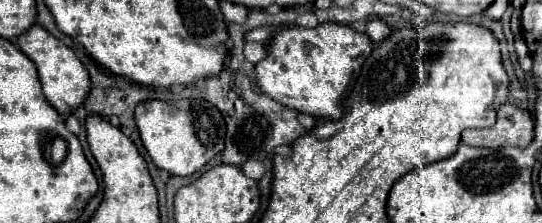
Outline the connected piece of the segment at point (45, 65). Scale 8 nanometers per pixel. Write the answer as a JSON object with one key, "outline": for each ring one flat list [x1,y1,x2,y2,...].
{"outline":[[33,24,27,32,23,32,17,38,17,46,23,50,23,54,27,54,35,62,39,82,41,82,43,94,49,100,49,104,59,114,71,114,85,100,89,92,89,74,85,66,79,62,79,58,61,40,49,34,41,24]]}

